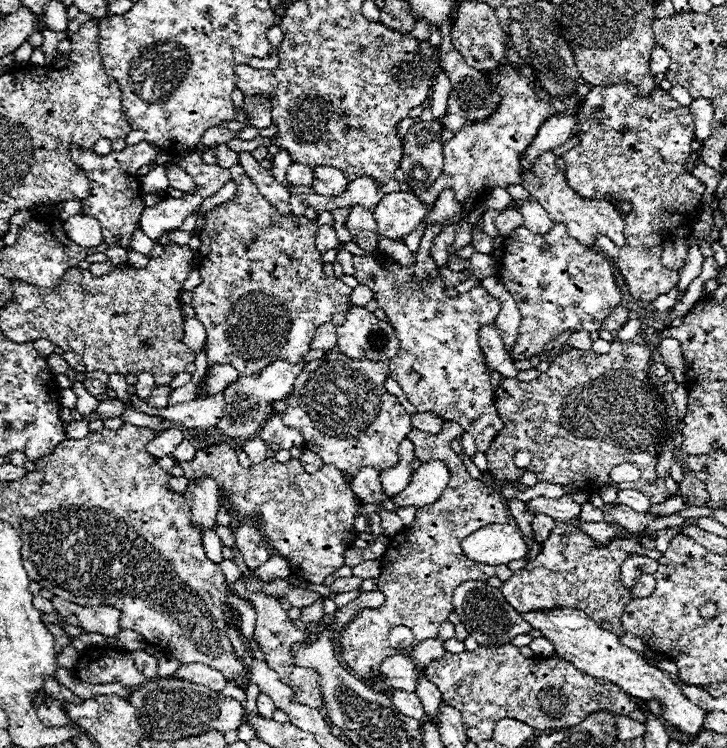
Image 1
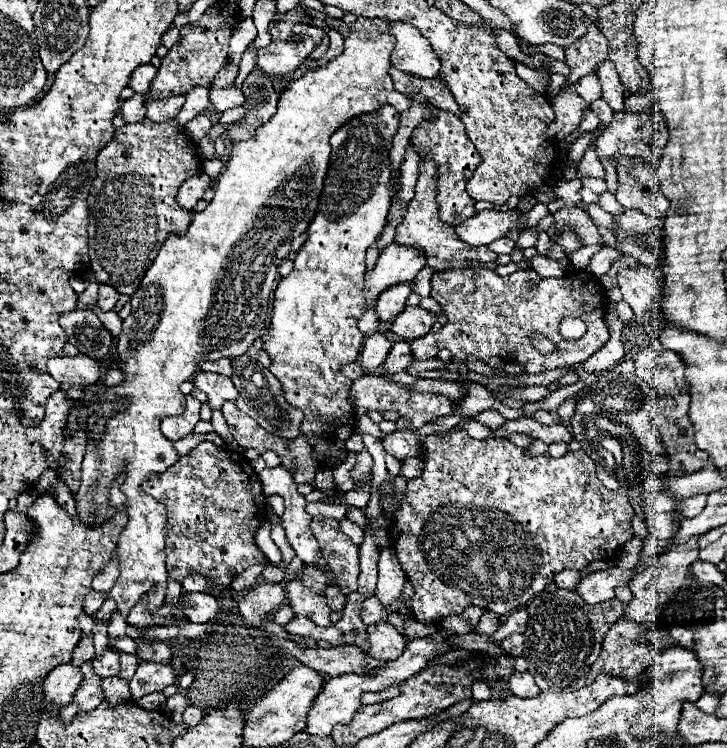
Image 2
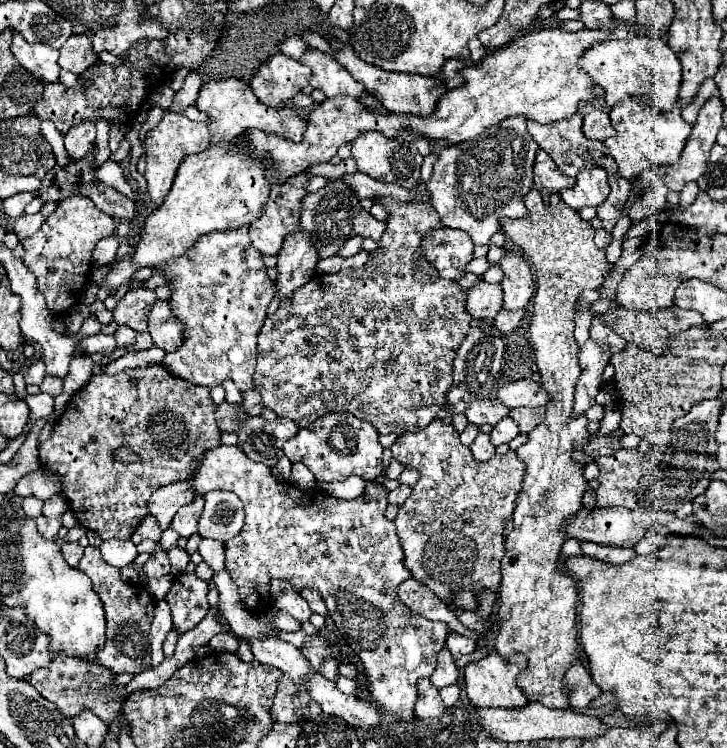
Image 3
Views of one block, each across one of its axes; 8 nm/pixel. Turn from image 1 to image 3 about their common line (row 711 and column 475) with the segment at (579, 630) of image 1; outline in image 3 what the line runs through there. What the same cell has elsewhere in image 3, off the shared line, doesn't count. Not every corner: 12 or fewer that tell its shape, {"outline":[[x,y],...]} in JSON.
{"outline":[[496,650],[466,664],[466,694],[482,708],[524,706],[522,654]]}

